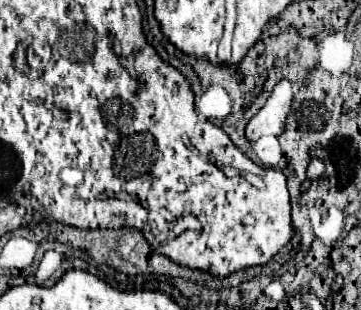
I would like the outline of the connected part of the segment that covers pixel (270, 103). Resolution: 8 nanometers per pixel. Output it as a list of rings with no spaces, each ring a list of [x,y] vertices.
[[[285,79],[279,81],[261,111],[249,121],[245,129],[247,139],[257,141],[263,135],[281,135],[285,131],[285,119],[291,111],[293,95],[293,83]]]

